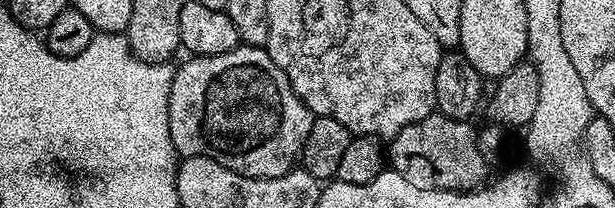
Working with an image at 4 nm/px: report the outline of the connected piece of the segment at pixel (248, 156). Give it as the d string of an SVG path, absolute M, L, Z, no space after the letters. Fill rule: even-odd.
M239 44L222 54L191 56L175 68L168 95L168 127L175 154L182 157L216 159L224 167L249 177L279 177L299 164L304 139L315 116L292 91L288 75L272 63L265 48Z

